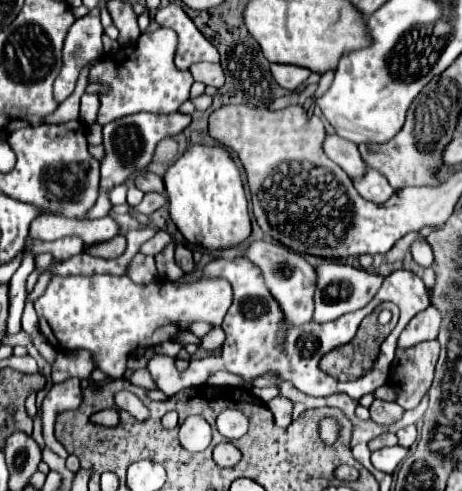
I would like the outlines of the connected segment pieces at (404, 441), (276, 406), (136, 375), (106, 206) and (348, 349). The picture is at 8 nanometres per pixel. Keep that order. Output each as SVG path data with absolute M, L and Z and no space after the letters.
M415 426L403 428L403 430L397 432L397 438L399 438L399 444L401 444L403 448L411 448L411 446L415 444L415 440L417 440L417 428L415 428Z
M277 396L277 398L269 400L267 406L269 406L269 410L273 412L275 424L277 424L279 428L287 428L287 426L291 424L291 412L293 412L291 400L287 400L287 398L283 398L283 396Z
M147 368L139 369L133 373L133 376L129 379L132 384L141 386L146 389L157 389L157 384L152 381L151 375Z
M101 194L99 198L97 198L97 204L87 212L87 216L85 216L85 220L93 220L93 218L103 218L103 216L107 216L109 214L109 210L111 210L111 202L109 202L109 198L105 196L105 194Z
M391 302L379 304L369 316L365 316L355 338L349 344L337 346L331 352L327 352L321 358L319 368L327 370L329 374L355 374L355 380L365 376L375 366L375 360L379 356L379 346L383 344L385 336L395 328L399 320L399 308L393 308L391 322L387 326L379 326L377 314L383 310L383 306L389 310Z

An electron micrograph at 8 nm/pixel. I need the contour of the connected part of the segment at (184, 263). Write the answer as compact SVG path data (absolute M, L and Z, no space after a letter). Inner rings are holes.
M177 244L177 246L175 246L175 262L181 266L183 272L191 272L191 270L195 268L191 250L189 250L185 244Z

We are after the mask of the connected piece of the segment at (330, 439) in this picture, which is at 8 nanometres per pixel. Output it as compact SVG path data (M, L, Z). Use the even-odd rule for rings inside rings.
M331 418L321 420L319 432L321 432L321 438L323 438L325 444L333 444L337 440L337 436L339 436L339 428L337 428L335 420L331 420Z

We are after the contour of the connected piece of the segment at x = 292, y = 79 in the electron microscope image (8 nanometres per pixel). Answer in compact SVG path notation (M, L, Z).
M271 64L271 74L275 82L281 84L281 88L295 90L309 78L311 70L301 68L301 66L289 66L289 64Z

